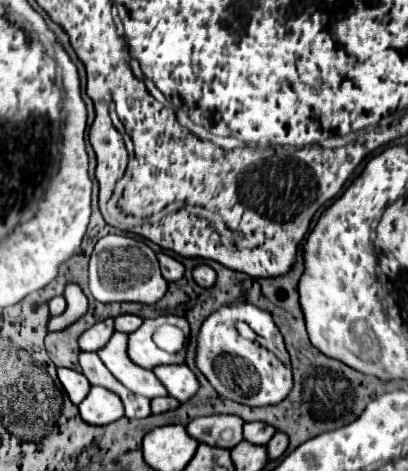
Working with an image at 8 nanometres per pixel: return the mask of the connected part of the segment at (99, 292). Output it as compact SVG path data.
M125 234L103 236L91 254L89 262L89 292L103 304L111 302L139 302L155 304L167 292L169 282L161 276L157 254L143 240Z

